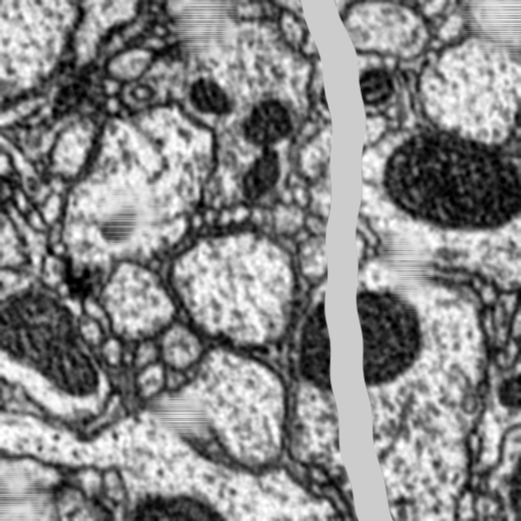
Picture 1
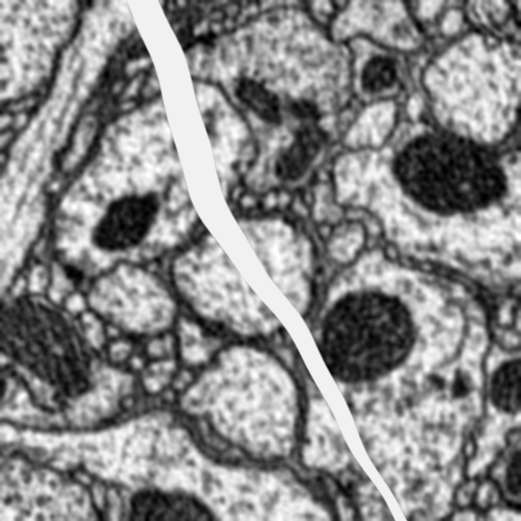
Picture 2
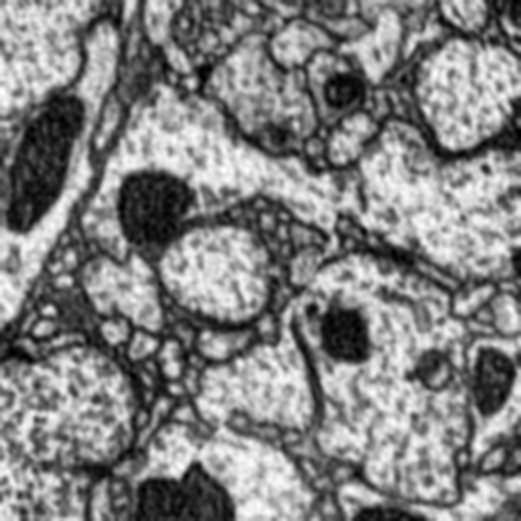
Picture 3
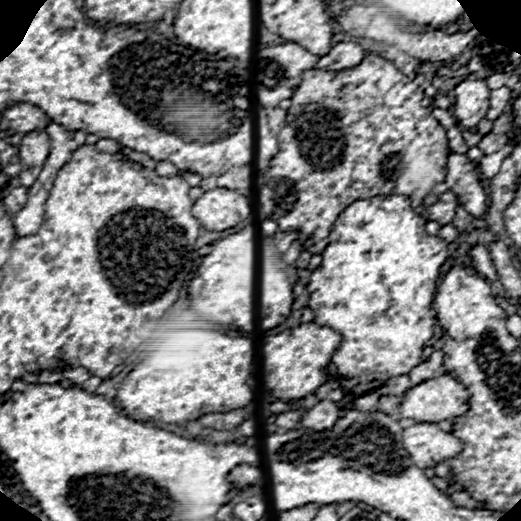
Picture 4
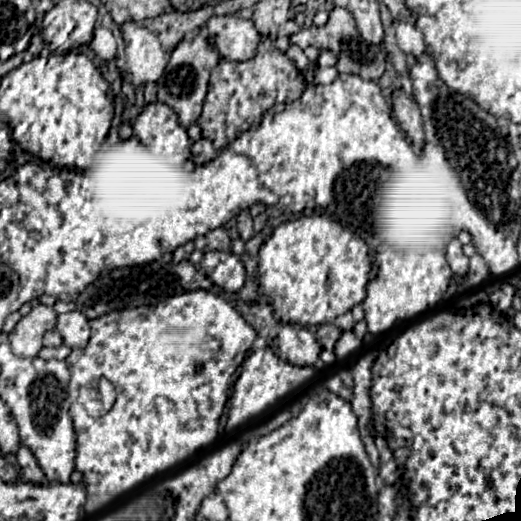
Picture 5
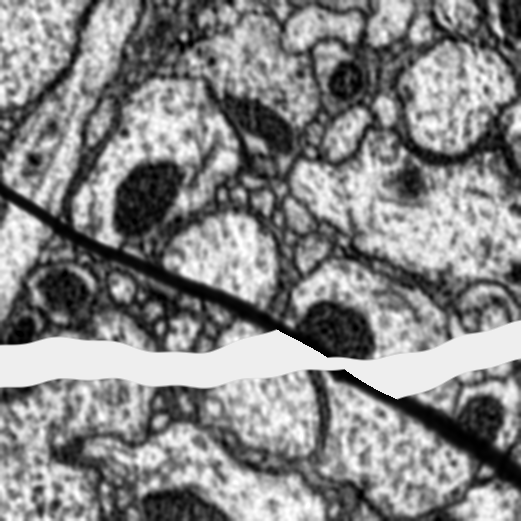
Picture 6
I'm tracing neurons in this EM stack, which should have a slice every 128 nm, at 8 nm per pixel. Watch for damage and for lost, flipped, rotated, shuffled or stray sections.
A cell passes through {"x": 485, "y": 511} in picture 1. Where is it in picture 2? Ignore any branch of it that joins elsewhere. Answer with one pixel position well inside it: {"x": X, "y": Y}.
{"x": 488, "y": 495}

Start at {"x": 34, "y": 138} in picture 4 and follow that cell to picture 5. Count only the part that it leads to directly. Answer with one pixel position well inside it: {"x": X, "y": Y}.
{"x": 24, "y": 340}

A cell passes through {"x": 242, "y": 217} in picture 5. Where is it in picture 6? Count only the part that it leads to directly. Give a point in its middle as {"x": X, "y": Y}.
{"x": 263, "y": 201}

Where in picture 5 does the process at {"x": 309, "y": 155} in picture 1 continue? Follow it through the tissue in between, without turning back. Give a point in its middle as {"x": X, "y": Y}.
{"x": 157, "y": 127}

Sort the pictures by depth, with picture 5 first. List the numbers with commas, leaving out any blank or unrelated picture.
5, 3, 6, 2, 1, 4

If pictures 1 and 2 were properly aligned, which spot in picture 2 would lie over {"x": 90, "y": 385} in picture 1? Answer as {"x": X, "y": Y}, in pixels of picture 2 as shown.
{"x": 90, "y": 389}

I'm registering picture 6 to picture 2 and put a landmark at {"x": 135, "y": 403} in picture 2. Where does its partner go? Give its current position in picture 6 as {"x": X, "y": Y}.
{"x": 156, "y": 406}

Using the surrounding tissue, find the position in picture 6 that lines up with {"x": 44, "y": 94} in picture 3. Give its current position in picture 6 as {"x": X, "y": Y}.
{"x": 43, "y": 92}

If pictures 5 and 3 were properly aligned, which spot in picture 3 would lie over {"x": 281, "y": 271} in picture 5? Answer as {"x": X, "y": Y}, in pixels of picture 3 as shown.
{"x": 240, "y": 268}

